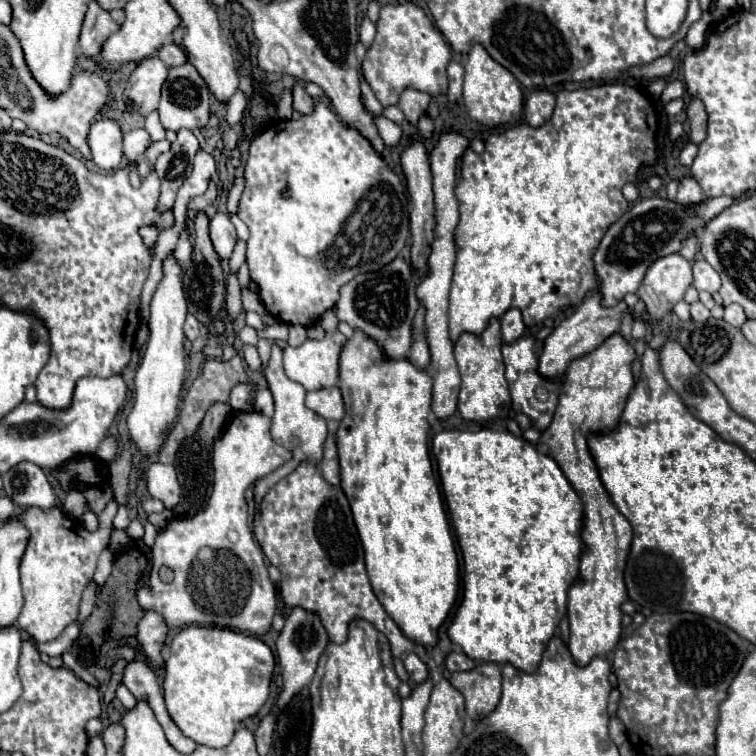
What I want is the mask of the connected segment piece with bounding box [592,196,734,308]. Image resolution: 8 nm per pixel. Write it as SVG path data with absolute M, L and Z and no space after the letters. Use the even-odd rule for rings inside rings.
M652 196L638 200L624 216L614 222L604 238L600 240L598 248L592 254L594 260L594 270L598 278L598 294L602 294L600 304L606 308L616 306L624 294L636 292L646 268L652 264L652 258L666 256L680 252L682 242L688 240L688 236L694 236L700 228L704 228L714 216L718 216L724 208L728 208L734 200L728 196L718 196L718 198L706 198L700 204L690 204L682 206L676 200ZM670 248L670 250L668 250Z

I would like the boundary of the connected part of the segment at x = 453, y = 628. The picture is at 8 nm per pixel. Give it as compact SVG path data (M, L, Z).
M483 427L478 432L472 430L442 430L434 436L432 440L432 452L436 454L438 462L438 474L442 482L442 490L446 496L446 506L450 512L450 520L456 532L456 540L460 546L463 558L463 585L462 600L460 606L454 612L454 618L448 626L448 636L454 644L458 644L468 658L476 662L508 662L516 666L518 670L524 672L534 672L542 660L542 652L548 644L548 640L554 636L556 626L560 618L566 614L566 598L568 598L568 588L570 584L578 578L578 564L580 564L580 550L582 550L582 540L580 540L580 530L582 530L582 512L584 504L562 474L560 466L556 464L554 458L540 454L530 442L524 438L516 438L508 431L496 431L491 427Z

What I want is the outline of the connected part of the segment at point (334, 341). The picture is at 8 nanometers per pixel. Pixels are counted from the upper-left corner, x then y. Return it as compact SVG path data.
M334 332L324 340L306 340L302 346L284 348L284 370L306 390L332 388L338 382L338 354L346 336Z

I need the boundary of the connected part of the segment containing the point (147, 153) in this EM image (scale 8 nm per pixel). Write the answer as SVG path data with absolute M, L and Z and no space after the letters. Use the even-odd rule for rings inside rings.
M166 140L154 142L148 150L144 150L138 158L136 158L136 166L138 174L141 178L146 177L154 170L155 163L160 154L170 150L170 142Z

